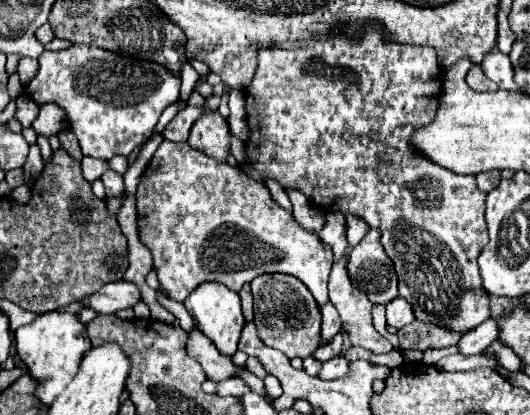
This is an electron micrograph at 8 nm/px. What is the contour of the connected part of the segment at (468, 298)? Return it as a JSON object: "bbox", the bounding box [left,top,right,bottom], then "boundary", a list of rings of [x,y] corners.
{"bbox":[245,24,491,332],"boundary":[[[369,24],[365,28],[363,40],[349,40],[345,36],[333,34],[331,38],[307,40],[305,48],[297,50],[283,50],[283,48],[263,48],[259,50],[259,68],[255,72],[255,78],[245,94],[245,110],[247,110],[247,124],[249,124],[249,142],[247,142],[247,156],[251,166],[263,174],[267,180],[269,176],[275,178],[283,188],[291,186],[301,190],[311,204],[319,206],[323,212],[339,210],[343,214],[351,212],[355,216],[361,216],[371,228],[379,228],[381,232],[381,244],[387,252],[387,256],[395,264],[395,272],[399,276],[399,296],[405,298],[415,312],[417,320],[423,322],[435,322],[439,326],[447,326],[455,332],[467,332],[485,322],[491,316],[491,310],[487,308],[487,294],[483,288],[483,280],[479,276],[477,258],[487,244],[487,222],[485,222],[485,198],[487,194],[481,192],[475,184],[475,176],[461,176],[447,168],[441,168],[433,164],[431,160],[415,154],[409,148],[409,140],[419,126],[427,126],[439,106],[439,94],[441,94],[441,68],[435,58],[435,50],[429,46],[409,46],[409,44],[395,44],[387,42],[383,38],[383,26]]]}

